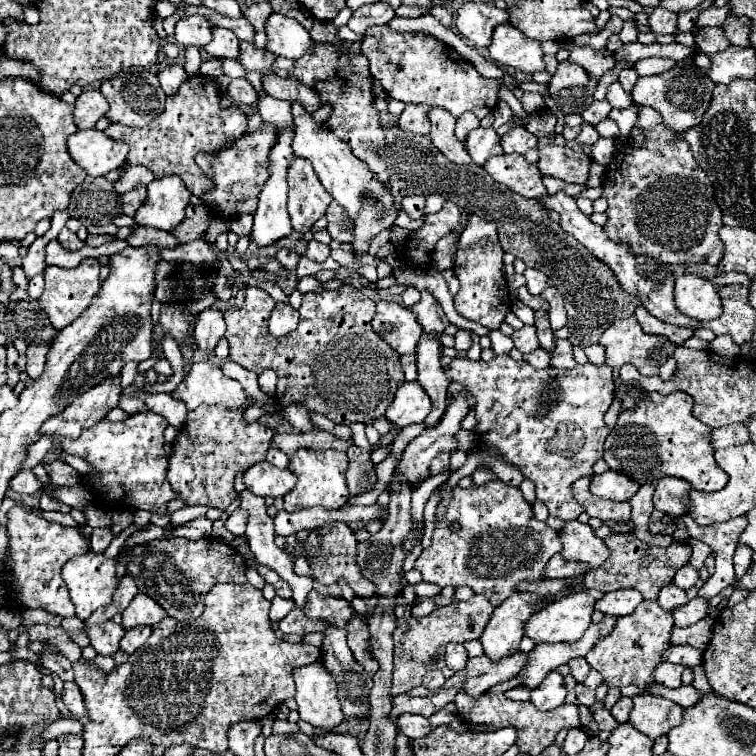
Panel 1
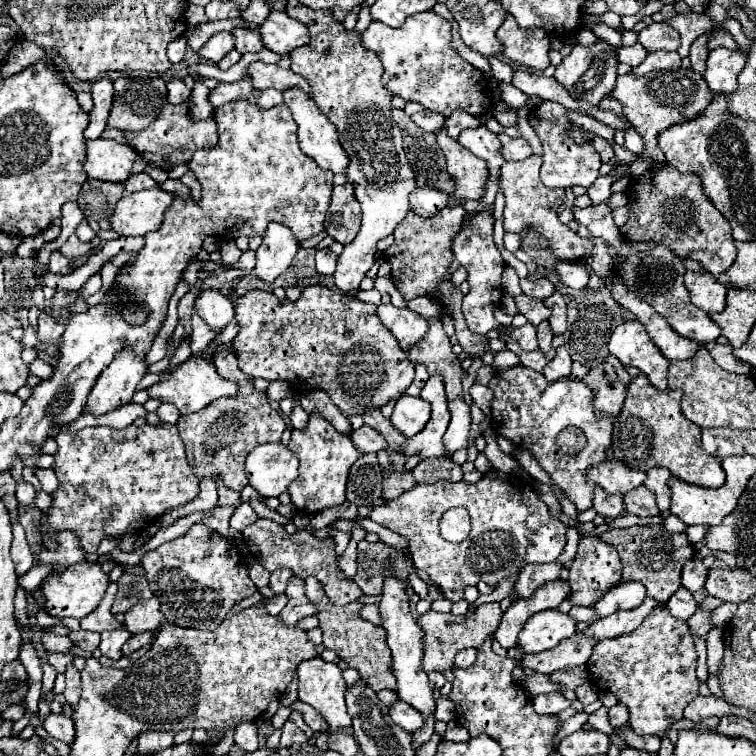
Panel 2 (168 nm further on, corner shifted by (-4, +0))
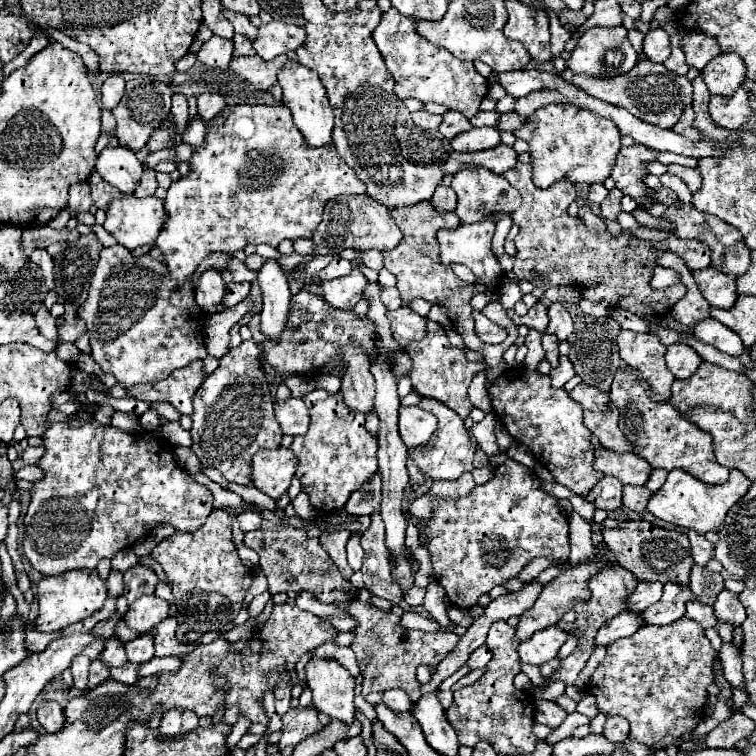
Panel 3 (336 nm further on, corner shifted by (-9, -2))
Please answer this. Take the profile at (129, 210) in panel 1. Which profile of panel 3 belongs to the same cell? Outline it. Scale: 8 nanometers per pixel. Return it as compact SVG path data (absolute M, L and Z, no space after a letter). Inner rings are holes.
M145 169L143 171L143 177L139 181L139 187L135 189L135 197L149 197L149 195L155 195L155 189L157 189L157 179L155 179L155 171L153 169Z

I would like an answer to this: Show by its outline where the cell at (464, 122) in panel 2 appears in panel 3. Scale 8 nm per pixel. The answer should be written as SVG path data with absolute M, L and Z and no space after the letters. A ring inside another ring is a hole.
M447 111L443 115L443 123L439 125L439 131L443 135L447 135L447 139L453 139L455 135L463 133L463 131L469 131L471 129L471 123L465 115L461 115L459 111Z

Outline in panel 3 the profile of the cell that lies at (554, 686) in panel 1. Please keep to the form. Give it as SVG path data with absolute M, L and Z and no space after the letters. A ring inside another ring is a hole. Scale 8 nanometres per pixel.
M547 699L535 701L535 721L537 723L549 725L549 727L559 727L565 717L567 717L567 711L561 709L555 701L547 701Z

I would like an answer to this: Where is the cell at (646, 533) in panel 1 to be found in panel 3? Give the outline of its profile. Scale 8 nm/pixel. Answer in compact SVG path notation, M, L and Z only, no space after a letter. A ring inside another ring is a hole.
M623 487L623 505L635 513L643 513L651 495L647 487Z

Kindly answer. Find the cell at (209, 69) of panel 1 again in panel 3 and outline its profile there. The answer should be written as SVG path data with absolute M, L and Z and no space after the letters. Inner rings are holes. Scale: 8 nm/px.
M235 35L235 37L233 37L233 41L235 41L233 57L245 57L245 55L255 55L255 51L253 51L253 45L251 45L251 41L249 41L249 39L245 39L245 37L241 37L241 35Z

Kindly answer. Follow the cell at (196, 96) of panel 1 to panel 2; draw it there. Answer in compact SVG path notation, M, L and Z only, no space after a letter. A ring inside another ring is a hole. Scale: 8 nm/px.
M168 103L164 107L164 111L158 115L156 121L152 121L146 129L142 129L138 133L126 133L126 139L146 163L156 165L156 167L160 167L164 171L170 171L176 165L188 163L194 149L214 147L216 141L218 141L216 121L212 117L208 117L204 121L192 121L188 111L190 111L188 103L182 103L182 105L170 105Z

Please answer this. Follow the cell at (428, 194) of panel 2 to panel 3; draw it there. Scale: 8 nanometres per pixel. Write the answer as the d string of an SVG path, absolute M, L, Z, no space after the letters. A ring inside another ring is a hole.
M439 185L429 201L431 201L431 205L433 205L435 211L445 213L445 211L455 211L455 201L457 201L457 197L455 197L455 193L451 191L449 185Z

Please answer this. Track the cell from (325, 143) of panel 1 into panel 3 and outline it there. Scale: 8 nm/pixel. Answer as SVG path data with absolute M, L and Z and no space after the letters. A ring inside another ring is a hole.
M287 61L285 67L281 69L279 75L279 85L283 89L283 105L287 105L293 113L293 121L297 125L297 129L301 131L305 143L309 147L323 147L323 145L331 145L333 143L333 107L329 105L329 99L325 95L325 87L321 83L321 79L309 71L307 67L303 67L301 63L295 61Z

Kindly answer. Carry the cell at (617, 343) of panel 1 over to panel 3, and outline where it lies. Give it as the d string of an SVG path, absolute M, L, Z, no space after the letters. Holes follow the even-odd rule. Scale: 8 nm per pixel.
M621 331L617 337L619 355L629 365L643 373L649 381L655 399L665 401L671 397L671 383L675 375L665 365L665 345L649 333L635 333L635 331Z

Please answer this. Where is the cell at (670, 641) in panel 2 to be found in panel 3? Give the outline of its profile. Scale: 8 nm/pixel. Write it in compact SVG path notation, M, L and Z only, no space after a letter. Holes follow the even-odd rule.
M681 617L663 627L643 627L631 637L619 639L617 643L609 645L607 655L601 661L601 667L595 669L587 691L597 697L597 705L601 713L621 715L629 721L631 737L635 737L643 745L655 745L665 735L679 737L691 731L693 727L697 727L699 719L703 717L707 685L713 683L713 673L711 673L713 657L715 651L709 639L705 637L705 631L689 619Z

